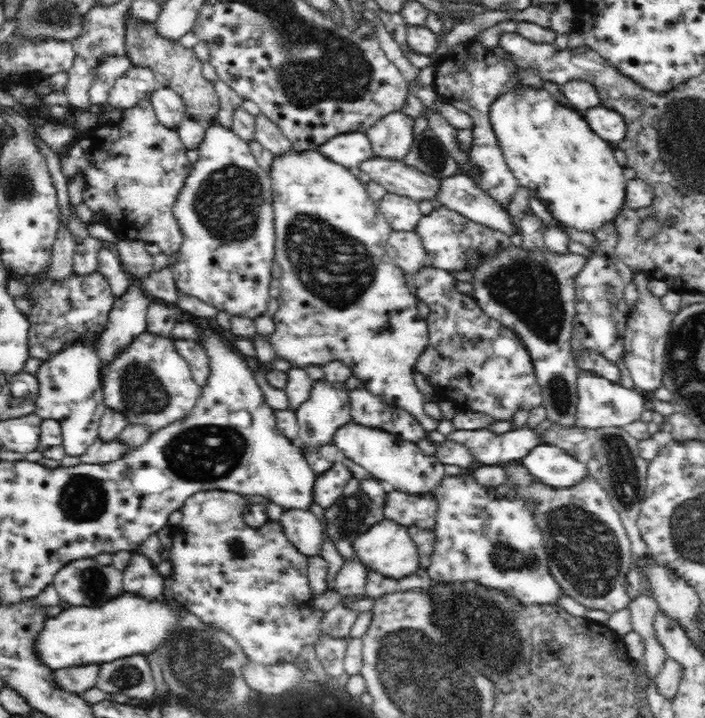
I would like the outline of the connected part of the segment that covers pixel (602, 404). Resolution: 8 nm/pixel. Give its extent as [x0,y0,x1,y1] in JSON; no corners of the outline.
[572,370,646,430]

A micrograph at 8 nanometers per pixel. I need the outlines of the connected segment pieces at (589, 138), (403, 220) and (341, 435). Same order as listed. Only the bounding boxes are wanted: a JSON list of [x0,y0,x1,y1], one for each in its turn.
[[488,78,625,232],[377,192,422,230],[331,418,444,494]]

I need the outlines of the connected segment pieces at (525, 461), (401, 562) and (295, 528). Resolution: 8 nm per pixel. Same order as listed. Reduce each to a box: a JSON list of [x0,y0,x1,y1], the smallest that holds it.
[[517,443,588,488],[354,520,419,580],[279,509,325,558]]

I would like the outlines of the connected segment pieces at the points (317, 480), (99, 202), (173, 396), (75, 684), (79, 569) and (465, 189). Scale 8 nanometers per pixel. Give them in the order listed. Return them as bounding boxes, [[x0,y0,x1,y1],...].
[[311,457,352,508],[62,98,193,254],[100,329,202,435],[55,662,100,695],[53,557,123,606],[434,172,517,236]]

